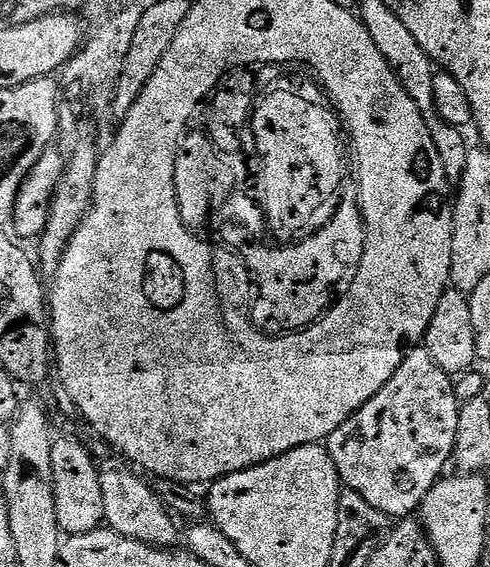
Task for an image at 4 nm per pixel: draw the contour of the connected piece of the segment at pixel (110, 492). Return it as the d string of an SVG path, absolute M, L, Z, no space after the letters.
M121 468L102 471L101 485L103 486L103 504L105 506L104 523L114 532L123 534L132 540L144 544L152 544L155 548L172 549L177 540L178 521L171 515L164 500L157 495L152 487L149 488L136 476L138 473L124 472Z

